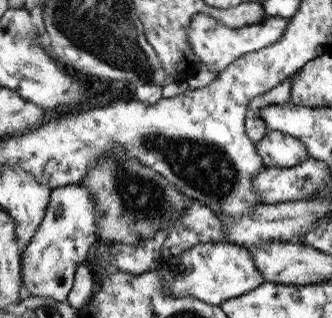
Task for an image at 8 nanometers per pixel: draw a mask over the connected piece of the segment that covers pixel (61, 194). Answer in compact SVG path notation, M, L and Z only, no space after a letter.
M80 184L54 187L44 219L29 245L21 253L21 288L29 297L50 297L52 301L67 300L80 263L87 261L92 247L98 241L94 195Z

